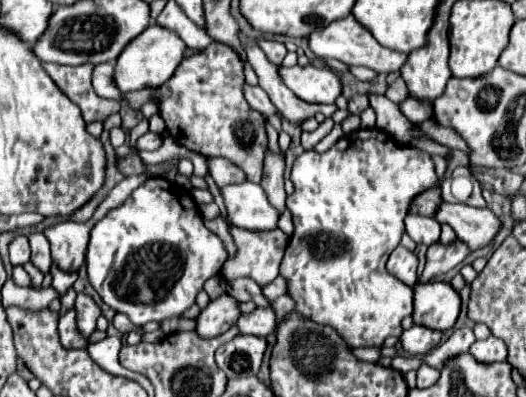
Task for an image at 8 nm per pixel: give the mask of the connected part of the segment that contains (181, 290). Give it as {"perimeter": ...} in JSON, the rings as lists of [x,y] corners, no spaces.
{"perimeter":[[[164,178],[148,180],[144,186],[136,188],[122,206],[110,210],[92,228],[86,250],[90,284],[112,310],[124,312],[134,326],[180,316],[194,304],[204,282],[216,276],[226,260],[226,246],[204,226],[194,198],[184,188]]]}

